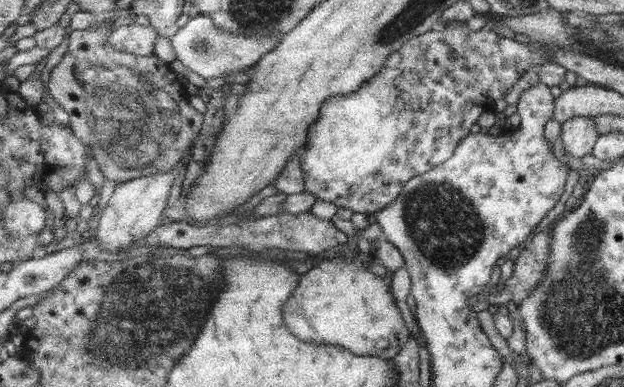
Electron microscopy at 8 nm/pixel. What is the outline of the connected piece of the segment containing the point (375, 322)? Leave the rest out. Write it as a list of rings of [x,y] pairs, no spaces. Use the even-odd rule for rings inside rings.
[[[326,259],[302,275],[294,296],[286,304],[286,322],[304,342],[334,344],[360,356],[394,360],[414,336],[397,306],[392,282],[392,277],[380,277],[360,262]]]

